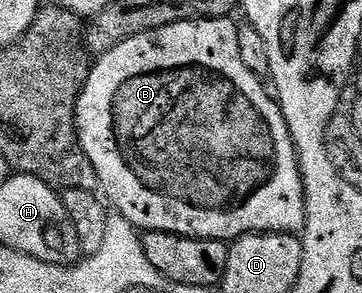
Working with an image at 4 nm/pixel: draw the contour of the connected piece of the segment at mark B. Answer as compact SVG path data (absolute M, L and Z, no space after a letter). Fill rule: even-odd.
M229 17L187 19L184 23L172 23L154 31L139 33L115 45L115 49L92 64L89 80L85 82L85 90L77 102L77 139L95 169L100 190L105 190L104 198L117 206L114 207L116 214L142 232L165 231L168 235L184 235L186 239L236 241L242 235L255 235L263 231L301 233L305 230L305 181L297 160L297 146L293 144L280 102L270 92L270 96L265 92L256 73L244 63L241 35L233 21Z

